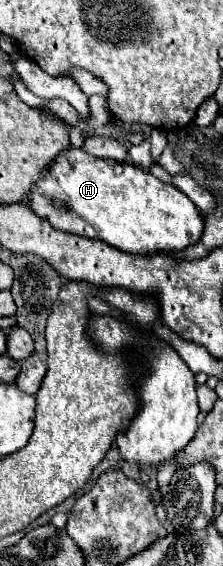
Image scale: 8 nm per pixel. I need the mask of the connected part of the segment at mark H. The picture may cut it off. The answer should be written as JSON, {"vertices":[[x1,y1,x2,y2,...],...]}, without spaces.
{"vertices":[[74,147,60,151,56,155,52,167,42,173,42,179,38,183,32,185,32,189,26,193,26,199,22,199,22,203,30,205,32,211,40,219,46,219,54,229,82,235,88,239,100,239,110,243,116,249,134,255,154,255,154,253,186,249,188,245,200,241,202,225,204,225,200,209,172,183,162,183,146,169,140,169,136,165,116,163,112,159,100,159]]}

